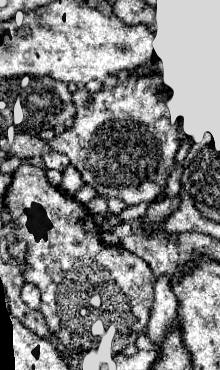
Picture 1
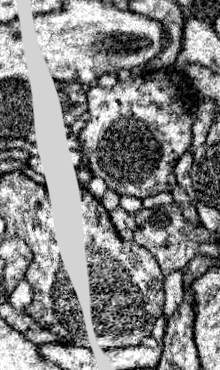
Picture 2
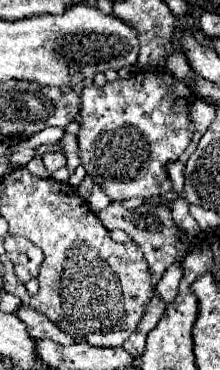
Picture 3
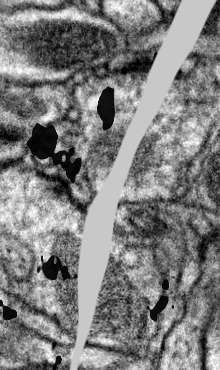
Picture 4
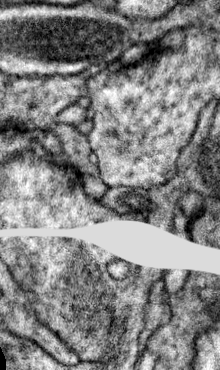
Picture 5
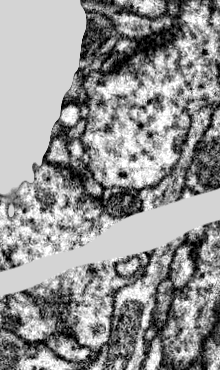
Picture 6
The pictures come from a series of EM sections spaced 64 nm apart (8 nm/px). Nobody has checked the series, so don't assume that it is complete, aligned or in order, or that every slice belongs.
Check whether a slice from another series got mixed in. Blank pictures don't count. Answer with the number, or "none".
none

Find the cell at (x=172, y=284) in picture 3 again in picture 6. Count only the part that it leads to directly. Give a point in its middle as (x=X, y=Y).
(x=184, y=264)

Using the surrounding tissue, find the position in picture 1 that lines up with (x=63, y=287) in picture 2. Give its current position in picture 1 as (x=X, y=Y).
(x=69, y=286)

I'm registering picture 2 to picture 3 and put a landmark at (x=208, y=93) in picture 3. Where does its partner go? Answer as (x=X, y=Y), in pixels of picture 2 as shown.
(x=219, y=90)

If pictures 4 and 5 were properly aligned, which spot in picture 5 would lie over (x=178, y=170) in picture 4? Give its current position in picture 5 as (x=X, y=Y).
(x=168, y=157)

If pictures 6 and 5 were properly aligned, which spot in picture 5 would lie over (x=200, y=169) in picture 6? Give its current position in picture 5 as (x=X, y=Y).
(x=206, y=170)

